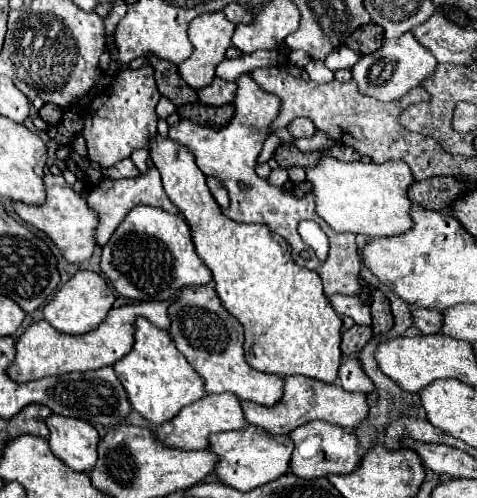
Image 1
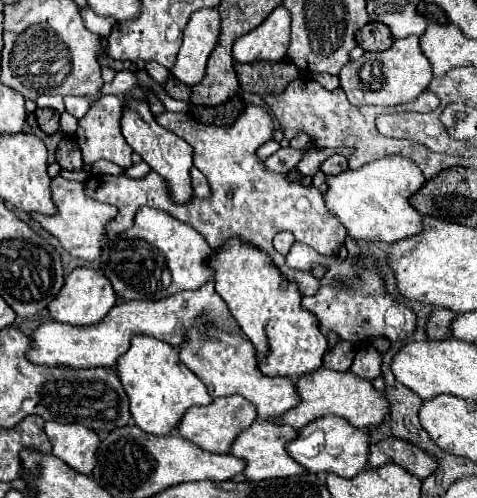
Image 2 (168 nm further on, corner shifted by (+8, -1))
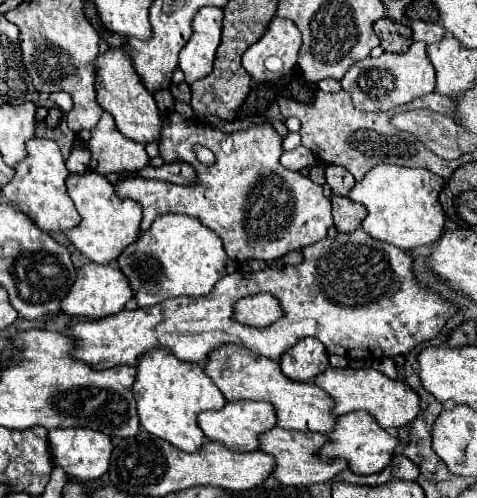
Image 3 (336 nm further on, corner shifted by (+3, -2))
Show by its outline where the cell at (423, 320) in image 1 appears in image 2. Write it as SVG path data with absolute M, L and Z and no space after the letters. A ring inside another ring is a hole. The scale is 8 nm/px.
M434 308L430 312L428 318L428 326L426 326L426 336L428 340L442 340L450 336L450 324L454 320L456 314L452 314L452 310L446 308Z

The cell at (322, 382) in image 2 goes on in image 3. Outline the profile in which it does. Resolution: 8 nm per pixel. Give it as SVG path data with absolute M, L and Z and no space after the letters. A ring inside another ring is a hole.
M327 367L321 375L315 377L315 383L335 399L335 407L333 407L335 415L345 415L351 411L369 411L381 423L383 429L403 427L421 413L419 395L407 383L389 379L387 375L379 373L373 367L365 367L365 369Z

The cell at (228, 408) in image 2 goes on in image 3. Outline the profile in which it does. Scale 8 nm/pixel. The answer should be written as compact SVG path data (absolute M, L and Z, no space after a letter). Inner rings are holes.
M229 401L219 411L205 411L199 415L199 427L209 441L221 441L233 451L259 451L259 435L277 425L275 407L263 401Z

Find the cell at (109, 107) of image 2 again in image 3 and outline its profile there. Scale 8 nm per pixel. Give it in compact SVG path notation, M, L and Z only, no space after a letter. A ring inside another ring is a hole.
M103 113L101 121L91 131L91 139L87 141L87 145L93 155L91 169L101 175L141 171L149 165L145 143L137 143L121 135L109 113Z

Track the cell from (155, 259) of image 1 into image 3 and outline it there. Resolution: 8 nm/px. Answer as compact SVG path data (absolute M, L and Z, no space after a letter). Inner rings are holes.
M161 215L149 231L141 233L141 237L121 253L115 265L129 279L139 307L151 307L179 295L209 295L215 283L229 273L227 253L217 233L189 215Z

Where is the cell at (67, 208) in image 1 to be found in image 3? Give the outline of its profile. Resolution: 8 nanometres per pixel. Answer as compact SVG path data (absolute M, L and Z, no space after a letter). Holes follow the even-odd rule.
M87 171L83 175L69 175L67 191L75 203L75 209L83 217L83 221L73 231L67 231L67 237L87 259L95 263L115 261L125 247L129 247L139 239L141 235L139 225L143 219L141 205L133 199L121 199L115 193L113 185L107 181L107 177L95 171Z

